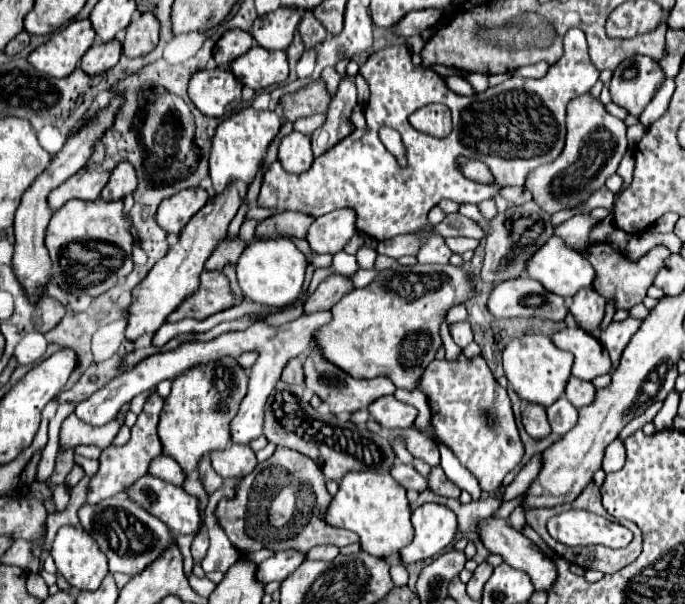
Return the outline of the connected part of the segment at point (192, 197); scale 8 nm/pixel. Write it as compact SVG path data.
M186 188L170 198L164 198L156 212L156 222L170 234L180 234L186 222L208 202L208 192L202 188Z

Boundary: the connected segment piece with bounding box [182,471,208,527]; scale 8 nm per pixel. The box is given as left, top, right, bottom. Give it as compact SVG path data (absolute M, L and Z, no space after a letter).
M194 471L192 474L188 475L182 487L186 492L199 499L203 527L205 525L204 511L208 503L208 495L198 479L198 471Z

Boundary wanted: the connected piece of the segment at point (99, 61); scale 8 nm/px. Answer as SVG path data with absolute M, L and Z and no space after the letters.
M118 40L106 42L106 44L94 44L80 60L80 68L90 74L102 74L106 70L110 70L112 66L116 66L118 58L122 54L122 44Z

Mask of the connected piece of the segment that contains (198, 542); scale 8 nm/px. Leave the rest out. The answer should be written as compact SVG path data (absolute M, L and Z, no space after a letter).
M202 530L202 532L196 534L196 538L192 542L192 558L194 558L194 562L202 562L206 552L208 552L208 532Z

